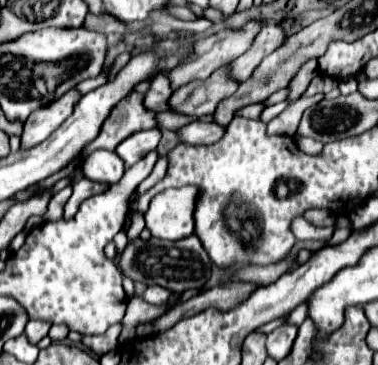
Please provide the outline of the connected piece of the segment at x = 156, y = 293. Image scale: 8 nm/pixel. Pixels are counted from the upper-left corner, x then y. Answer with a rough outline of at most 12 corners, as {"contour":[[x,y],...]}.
{"contour":[[159,285],[147,287],[143,299],[151,305],[165,305],[173,295]]}

